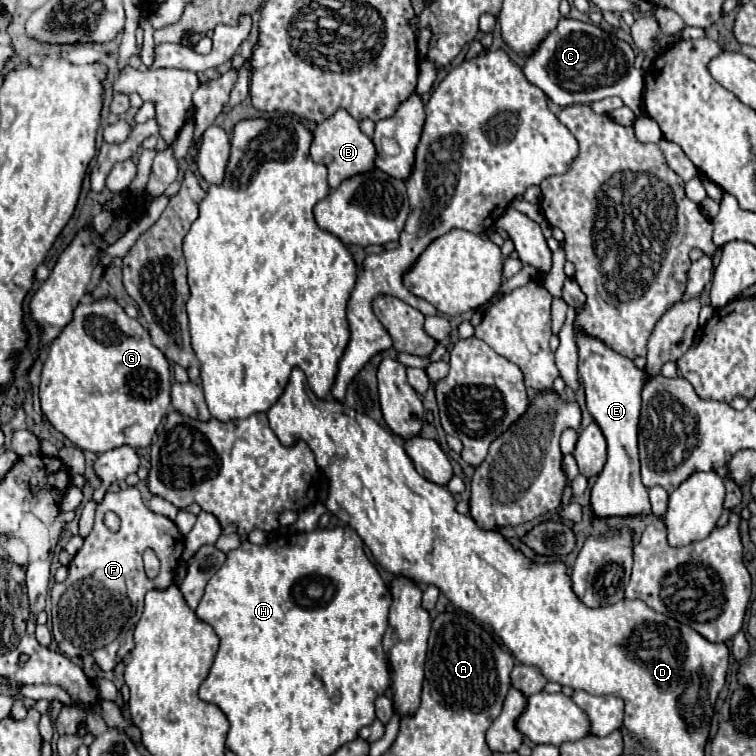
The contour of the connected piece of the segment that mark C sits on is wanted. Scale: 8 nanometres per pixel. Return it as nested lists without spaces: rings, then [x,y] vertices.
[[[562,17],[558,27],[540,43],[538,51],[534,51],[526,59],[522,71],[532,85],[542,89],[548,99],[560,107],[576,103],[594,103],[604,97],[618,95],[624,105],[630,107],[636,117],[640,117],[644,113],[644,75],[642,71],[634,69],[634,57],[634,49],[626,41],[618,39],[614,33],[606,33],[598,25]]]

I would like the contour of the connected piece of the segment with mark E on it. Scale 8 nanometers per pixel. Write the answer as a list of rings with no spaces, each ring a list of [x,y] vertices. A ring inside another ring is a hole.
[[[576,333],[578,347],[578,373],[586,389],[586,407],[594,421],[600,425],[608,441],[608,461],[592,487],[592,513],[596,517],[608,515],[646,515],[650,513],[648,489],[640,481],[638,461],[638,415],[640,391],[646,383],[646,371],[638,369],[628,357],[606,347],[600,339]]]

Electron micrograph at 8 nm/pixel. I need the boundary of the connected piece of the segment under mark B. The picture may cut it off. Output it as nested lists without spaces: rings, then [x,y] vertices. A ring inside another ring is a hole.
[[[338,109],[328,121],[316,123],[314,131],[312,131],[312,145],[310,145],[310,157],[316,163],[324,163],[328,167],[328,185],[330,189],[336,189],[336,185],[340,185],[340,181],[356,175],[356,173],[364,173],[374,169],[374,159],[376,159],[376,147],[372,143],[370,137],[366,137],[360,127],[358,121],[344,109]]]

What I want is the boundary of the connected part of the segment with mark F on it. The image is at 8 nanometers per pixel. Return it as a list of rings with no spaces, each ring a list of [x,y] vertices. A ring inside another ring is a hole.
[[[128,487],[128,489],[120,489],[120,491],[106,491],[102,503],[98,505],[96,511],[96,521],[94,527],[90,531],[90,535],[84,539],[82,549],[74,555],[74,559],[70,561],[68,569],[68,579],[64,583],[56,583],[52,587],[52,635],[58,641],[58,647],[62,649],[62,653],[70,655],[70,657],[84,657],[84,655],[92,655],[96,665],[102,671],[112,671],[122,657],[126,655],[128,647],[132,651],[134,641],[132,641],[132,631],[142,615],[144,609],[144,595],[154,589],[156,585],[172,585],[174,577],[176,577],[176,569],[178,569],[178,561],[182,557],[184,551],[184,535],[176,529],[176,525],[162,515],[152,513],[142,497],[140,491],[136,487]],[[108,511],[114,511],[120,517],[120,529],[118,531],[108,531],[108,527],[104,525],[104,515]],[[146,549],[154,549],[162,567],[156,579],[148,579],[144,573],[144,563],[142,563],[142,553]]]

